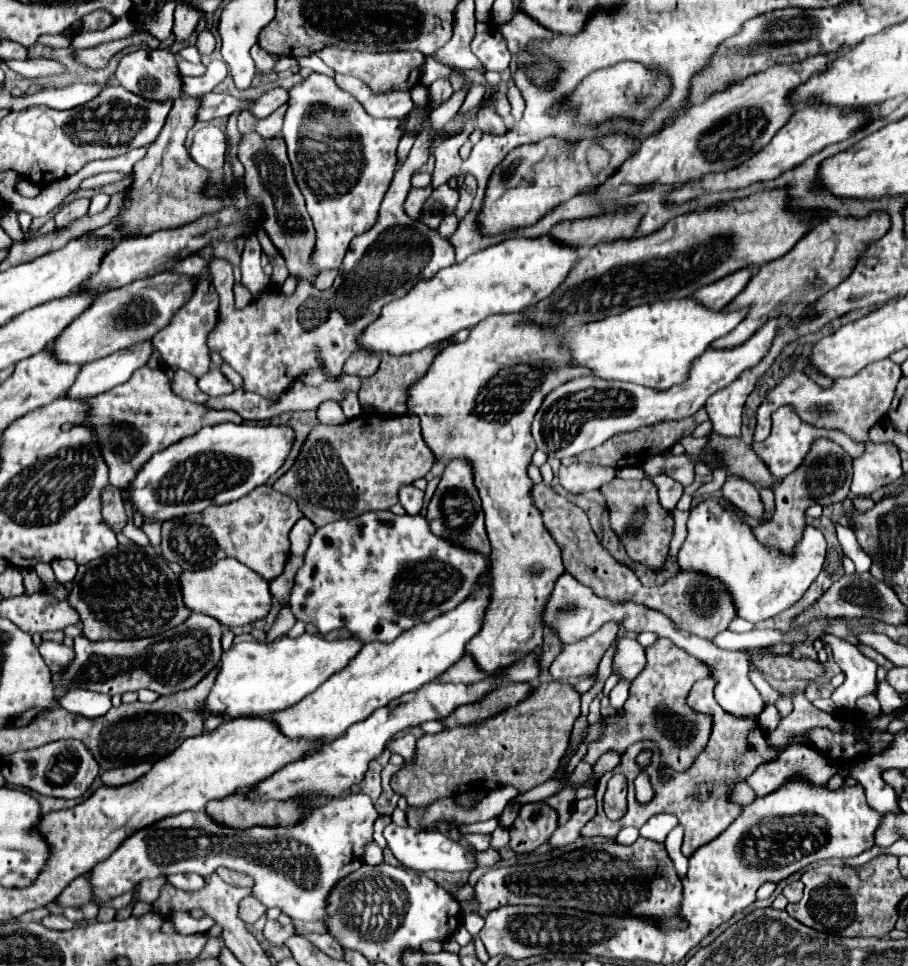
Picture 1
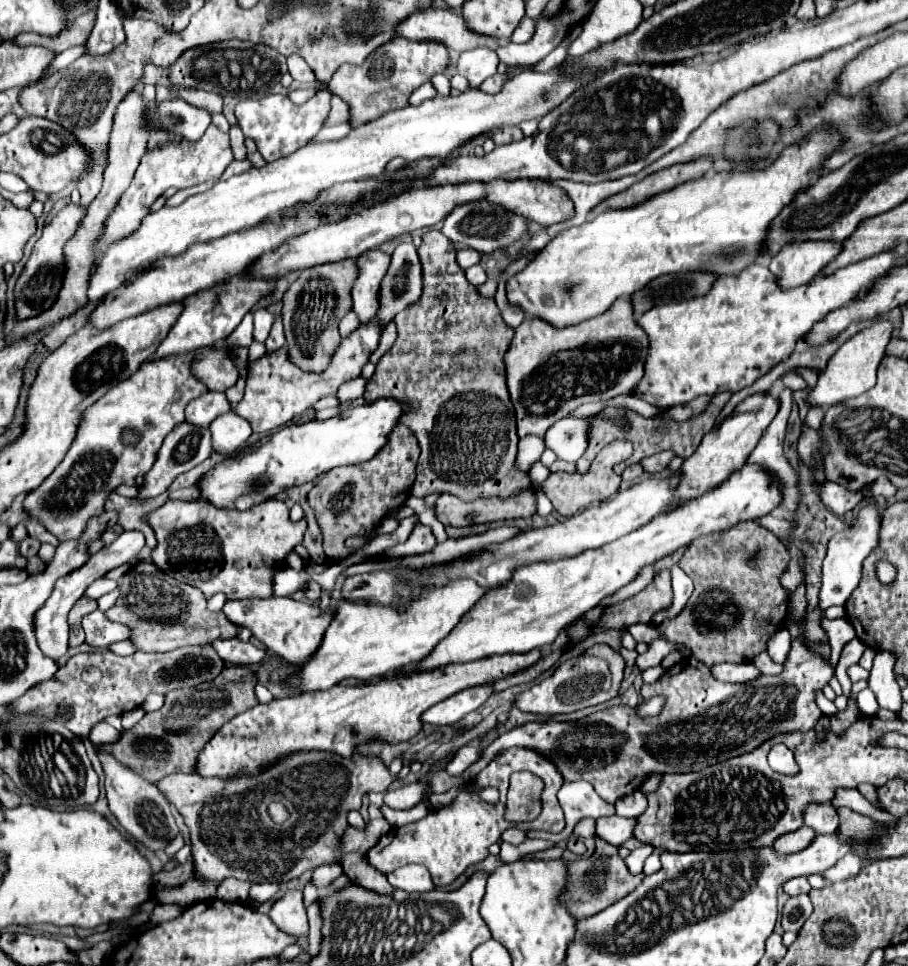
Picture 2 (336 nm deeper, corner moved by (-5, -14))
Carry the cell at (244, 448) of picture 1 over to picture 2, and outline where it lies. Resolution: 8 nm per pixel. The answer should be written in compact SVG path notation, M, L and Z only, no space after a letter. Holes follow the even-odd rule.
M377 400L373 404L361 404L361 406L355 406L355 408L347 408L347 410L341 412L341 416L333 416L333 418L327 418L327 420L309 420L309 422L303 422L303 424L285 426L285 428L273 432L273 434L265 434L255 442L253 448L249 448L249 446L239 448L237 454L225 458L223 462L219 462L211 470L207 470L197 480L199 500L209 502L215 508L249 510L249 508L265 502L267 498L275 498L279 492L283 492L287 488L293 488L293 486L315 480L319 474L329 472L331 468L367 462L385 444L385 438L395 428L401 412L403 412L403 408L399 406L399 402L395 402L395 400Z

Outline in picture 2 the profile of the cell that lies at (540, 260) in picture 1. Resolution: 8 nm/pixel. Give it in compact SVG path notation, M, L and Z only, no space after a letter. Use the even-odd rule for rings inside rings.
M815 130L803 144L785 148L775 164L767 170L705 174L699 180L691 180L673 190L657 194L639 206L619 212L607 210L595 220L589 220L577 228L561 230L545 248L537 252L525 270L507 280L507 300L511 306L521 308L531 318L543 318L555 328L565 328L603 314L603 310L607 310L607 306L611 306L617 298L641 290L649 280L663 274L687 270L711 270L719 276L739 274L743 268L757 262L763 234L771 218L775 218L775 214L779 214L779 210L791 202L795 192L805 190L811 184L809 172L821 166L839 144L841 138L829 130Z

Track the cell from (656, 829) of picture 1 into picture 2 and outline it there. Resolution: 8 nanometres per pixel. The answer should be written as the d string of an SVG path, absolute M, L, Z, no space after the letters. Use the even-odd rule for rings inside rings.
M639 846L637 850L633 850L627 858L625 858L625 862L627 862L627 868L633 872L633 874L637 874L637 872L641 872L643 870L643 862L645 862L645 858L649 856L653 852L653 848L651 846Z

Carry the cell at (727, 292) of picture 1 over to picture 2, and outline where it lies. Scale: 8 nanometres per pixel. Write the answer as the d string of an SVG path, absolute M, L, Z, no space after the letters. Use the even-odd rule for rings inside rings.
M801 242L799 246L787 246L769 264L781 288L795 288L815 278L825 264L829 264L839 252L841 242Z

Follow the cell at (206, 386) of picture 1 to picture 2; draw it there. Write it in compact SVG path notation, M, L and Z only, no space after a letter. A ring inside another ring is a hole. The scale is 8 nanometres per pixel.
M229 410L227 414L215 418L209 428L213 434L213 450L225 454L231 454L237 448L241 448L253 432L249 422L235 414L235 410Z

